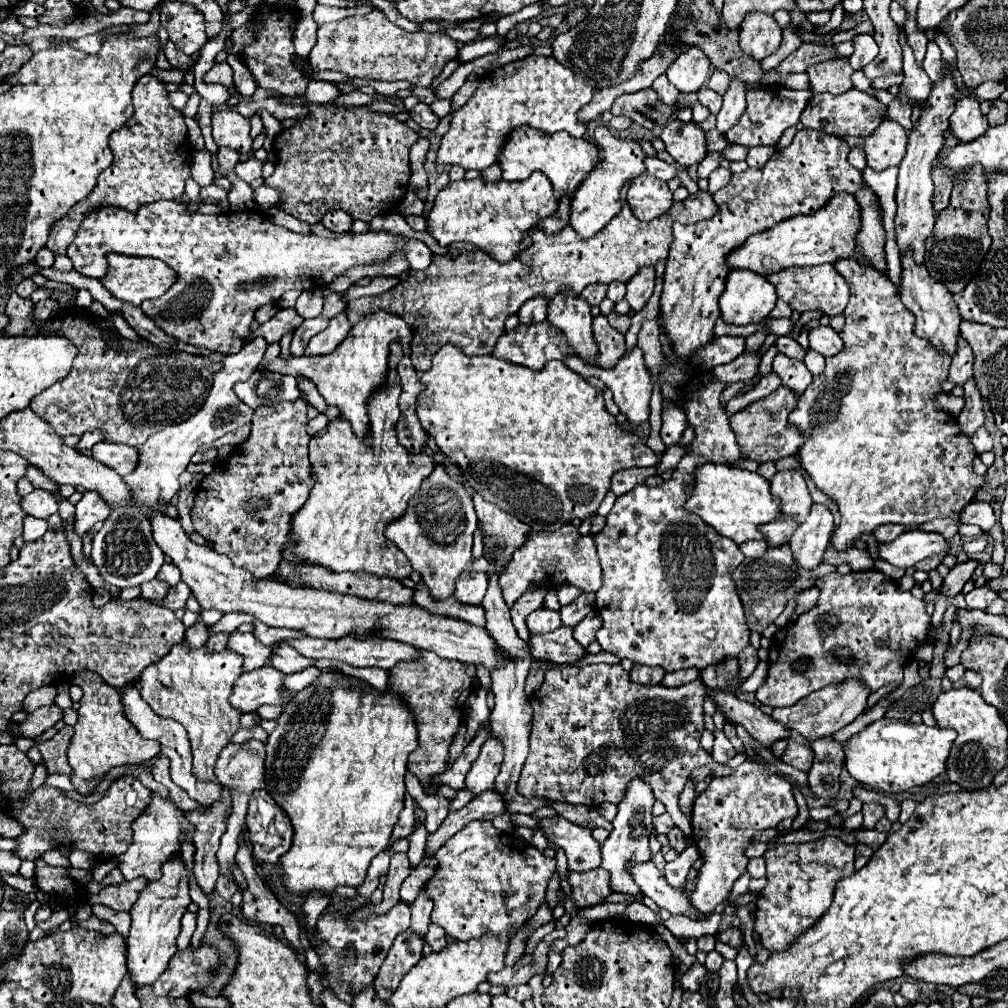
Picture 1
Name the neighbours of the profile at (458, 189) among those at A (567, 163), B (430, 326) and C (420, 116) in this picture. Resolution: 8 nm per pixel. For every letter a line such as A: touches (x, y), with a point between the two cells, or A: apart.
A: touches (531, 174)
B: touches (517, 252)
C: apart

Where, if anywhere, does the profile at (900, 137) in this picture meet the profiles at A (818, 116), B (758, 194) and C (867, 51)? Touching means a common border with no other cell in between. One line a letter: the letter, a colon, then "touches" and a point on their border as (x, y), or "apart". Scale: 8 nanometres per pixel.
A: touches (865, 135)
B: touches (847, 142)
C: apart

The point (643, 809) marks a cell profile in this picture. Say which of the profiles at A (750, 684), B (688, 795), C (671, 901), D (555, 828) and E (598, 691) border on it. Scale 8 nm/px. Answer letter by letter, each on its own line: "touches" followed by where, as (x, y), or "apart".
A: apart
B: apart
C: touches (632, 875)
D: touches (600, 855)
E: touches (644, 780)

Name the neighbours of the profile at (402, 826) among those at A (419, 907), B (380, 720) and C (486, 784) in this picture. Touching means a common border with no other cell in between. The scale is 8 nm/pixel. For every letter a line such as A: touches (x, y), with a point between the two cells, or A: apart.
A: apart
B: touches (397, 819)
C: apart

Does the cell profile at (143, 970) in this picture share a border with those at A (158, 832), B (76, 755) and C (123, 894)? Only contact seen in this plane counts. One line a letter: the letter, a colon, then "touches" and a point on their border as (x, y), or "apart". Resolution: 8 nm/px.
A: touches (161, 868)
B: apart
C: touches (138, 895)

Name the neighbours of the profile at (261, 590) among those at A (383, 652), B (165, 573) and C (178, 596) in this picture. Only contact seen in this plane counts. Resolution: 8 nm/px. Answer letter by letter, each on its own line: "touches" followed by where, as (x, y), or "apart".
A: touches (328, 638)
B: touches (178, 569)
C: touches (187, 585)

